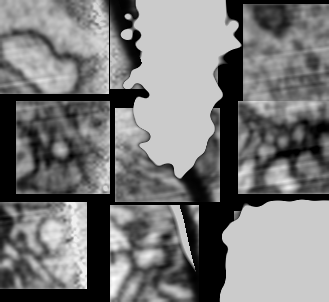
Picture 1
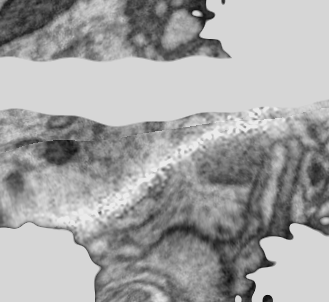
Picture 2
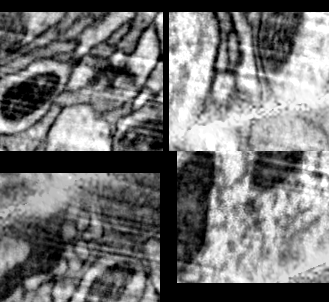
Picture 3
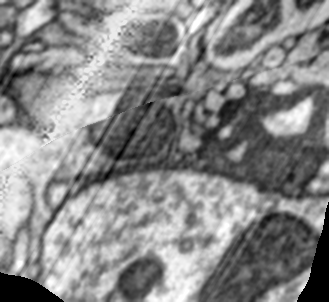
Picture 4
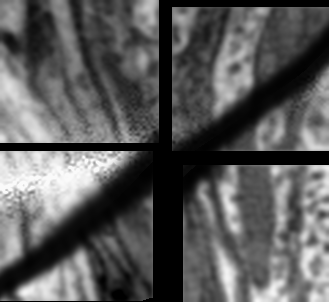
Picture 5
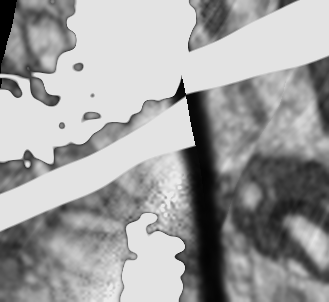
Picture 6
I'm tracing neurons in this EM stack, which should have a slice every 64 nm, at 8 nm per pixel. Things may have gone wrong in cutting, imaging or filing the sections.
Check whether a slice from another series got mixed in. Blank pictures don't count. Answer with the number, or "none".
5

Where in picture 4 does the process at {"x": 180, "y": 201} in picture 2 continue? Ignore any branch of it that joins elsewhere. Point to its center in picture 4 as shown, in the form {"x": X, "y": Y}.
{"x": 102, "y": 136}

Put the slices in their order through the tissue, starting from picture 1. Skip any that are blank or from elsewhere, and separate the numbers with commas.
1, 2, 6, 4, 3

